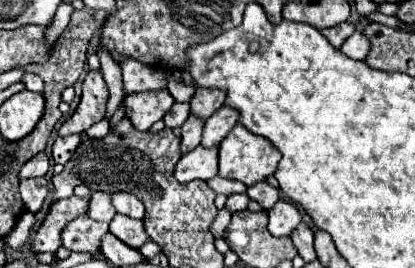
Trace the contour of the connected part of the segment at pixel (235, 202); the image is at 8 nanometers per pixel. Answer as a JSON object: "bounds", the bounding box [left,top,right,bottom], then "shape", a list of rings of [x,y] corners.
{"bounds":[225,194,249,212],"shape":[[[231,194],[227,198],[225,206],[227,206],[229,212],[241,212],[241,210],[247,208],[247,204],[249,204],[249,196],[247,194]]]}

